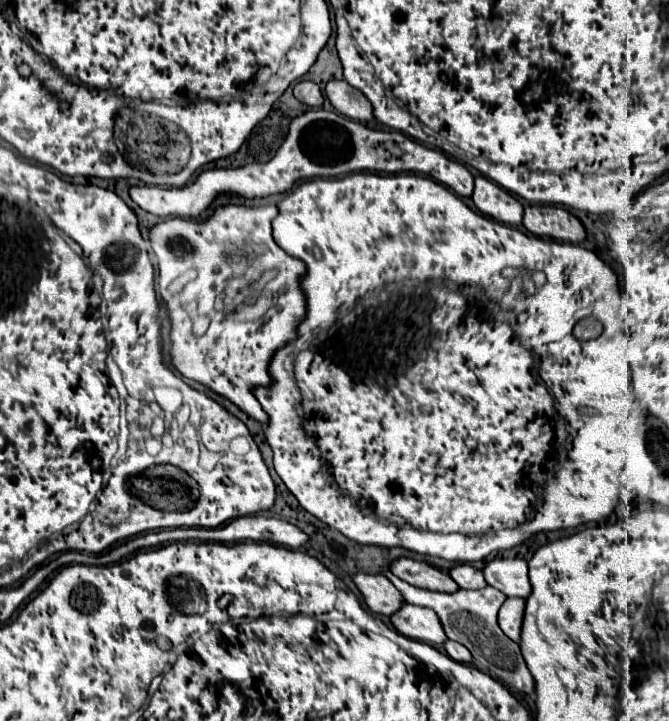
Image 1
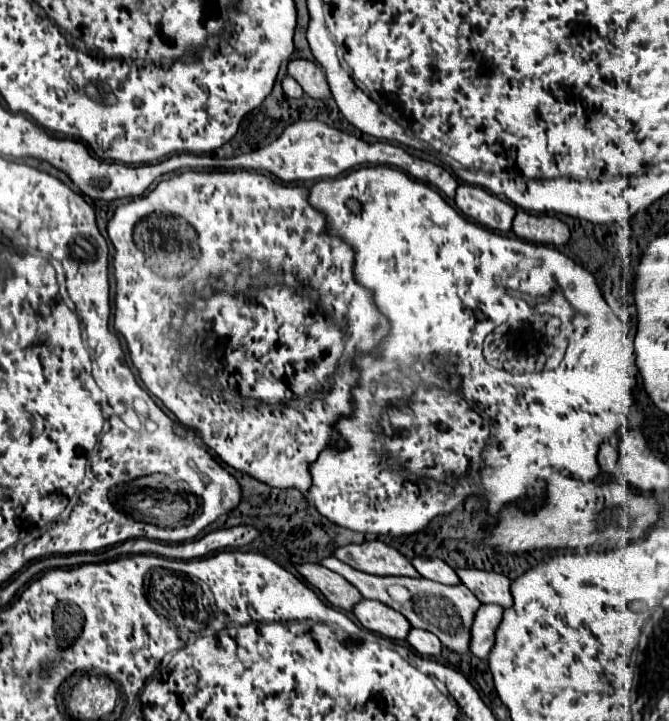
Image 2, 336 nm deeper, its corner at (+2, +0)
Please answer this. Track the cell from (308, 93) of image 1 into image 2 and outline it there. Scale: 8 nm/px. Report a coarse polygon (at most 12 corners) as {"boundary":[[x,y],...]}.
{"boundary":[[285,77],[281,87],[287,97],[301,97],[301,85],[293,77]]}

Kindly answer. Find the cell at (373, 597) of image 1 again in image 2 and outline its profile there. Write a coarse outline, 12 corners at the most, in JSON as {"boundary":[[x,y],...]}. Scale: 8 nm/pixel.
{"boundary":[[313,563],[297,573],[325,599],[351,611],[361,593],[341,575]]}

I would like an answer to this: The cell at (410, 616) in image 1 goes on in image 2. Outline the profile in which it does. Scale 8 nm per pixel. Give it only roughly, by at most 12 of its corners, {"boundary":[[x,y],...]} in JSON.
{"boundary":[[361,599],[357,621],[377,635],[405,639],[411,625],[395,609]]}

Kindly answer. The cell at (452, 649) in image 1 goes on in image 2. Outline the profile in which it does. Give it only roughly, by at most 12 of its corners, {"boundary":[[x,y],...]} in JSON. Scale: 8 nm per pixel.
{"boundary":[[411,629],[405,641],[415,653],[439,659],[441,641],[429,631]]}

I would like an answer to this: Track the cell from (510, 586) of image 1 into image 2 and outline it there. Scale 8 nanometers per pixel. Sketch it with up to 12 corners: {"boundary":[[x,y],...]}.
{"boundary":[[479,569],[457,577],[481,603],[511,607],[511,581]]}

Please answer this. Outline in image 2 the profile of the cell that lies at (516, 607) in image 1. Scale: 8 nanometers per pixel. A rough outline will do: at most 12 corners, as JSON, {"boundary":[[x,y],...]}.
{"boundary":[[481,605],[473,619],[471,655],[487,659],[503,607]]}

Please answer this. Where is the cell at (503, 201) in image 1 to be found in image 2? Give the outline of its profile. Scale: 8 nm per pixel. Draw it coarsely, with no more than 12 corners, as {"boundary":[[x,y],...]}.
{"boundary":[[469,183],[455,205],[475,223],[503,233],[517,213],[507,201]]}

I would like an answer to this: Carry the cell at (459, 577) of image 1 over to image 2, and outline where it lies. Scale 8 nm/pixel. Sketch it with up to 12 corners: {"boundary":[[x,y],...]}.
{"boundary":[[411,559],[421,577],[443,583],[461,583],[455,571],[441,559]]}

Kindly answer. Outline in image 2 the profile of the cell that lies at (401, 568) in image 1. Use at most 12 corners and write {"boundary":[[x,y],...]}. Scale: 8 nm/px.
{"boundary":[[383,541],[337,547],[333,557],[369,575],[419,577]]}

